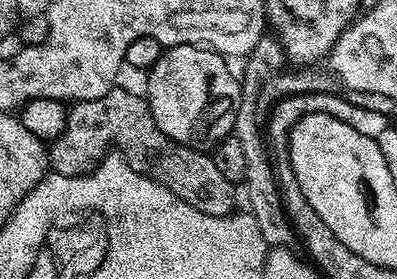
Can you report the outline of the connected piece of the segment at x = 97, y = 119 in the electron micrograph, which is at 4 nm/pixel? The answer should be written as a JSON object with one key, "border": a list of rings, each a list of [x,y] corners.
{"border":[[[113,87],[111,92],[102,94],[102,98],[81,100],[67,109],[65,129],[51,141],[46,152],[51,171],[63,176],[85,176],[115,150],[124,157],[129,168],[166,186],[166,190],[178,194],[178,198],[194,206],[194,210],[211,216],[233,215],[237,207],[237,185],[218,170],[215,159],[209,153],[207,156],[199,152],[196,149],[199,147],[180,144],[162,134],[148,109],[147,99],[120,87]]]}

